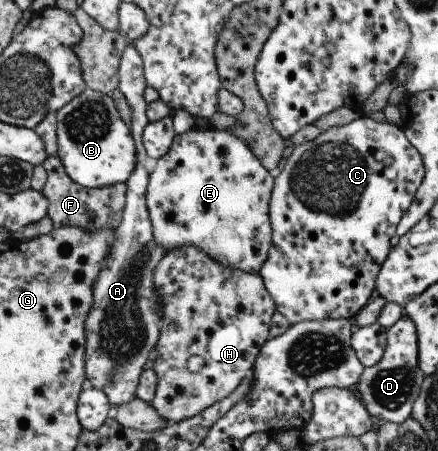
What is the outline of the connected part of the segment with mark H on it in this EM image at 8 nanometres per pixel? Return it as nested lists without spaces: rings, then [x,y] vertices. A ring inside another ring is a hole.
[[[193,245],[169,250],[159,261],[153,276],[156,293],[160,294],[162,302],[162,319],[156,344],[159,355],[153,366],[158,383],[151,404],[165,422],[178,423],[227,398],[252,374],[256,356],[267,339],[271,338],[269,328],[276,306],[259,273],[248,273],[220,264]],[[193,356],[204,360],[201,370],[197,372],[189,370],[189,358]]]

